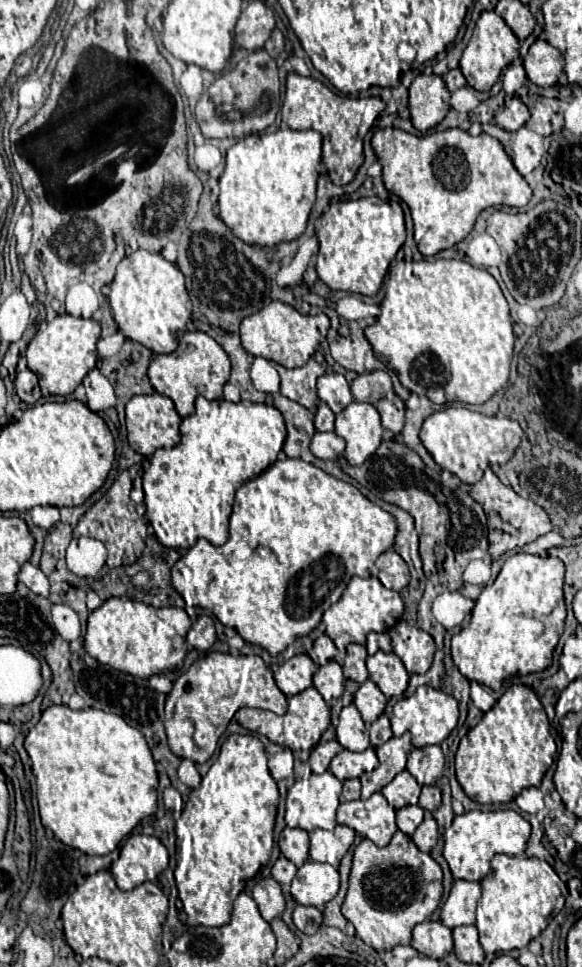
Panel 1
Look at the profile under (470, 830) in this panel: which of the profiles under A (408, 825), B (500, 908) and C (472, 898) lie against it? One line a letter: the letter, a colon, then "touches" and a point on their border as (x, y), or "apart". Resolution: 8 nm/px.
A: apart
B: touches (497, 854)
C: touches (467, 879)

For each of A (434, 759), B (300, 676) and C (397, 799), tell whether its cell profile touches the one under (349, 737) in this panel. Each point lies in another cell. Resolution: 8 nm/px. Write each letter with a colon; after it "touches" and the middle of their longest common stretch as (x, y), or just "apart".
A: apart
B: apart
C: apart

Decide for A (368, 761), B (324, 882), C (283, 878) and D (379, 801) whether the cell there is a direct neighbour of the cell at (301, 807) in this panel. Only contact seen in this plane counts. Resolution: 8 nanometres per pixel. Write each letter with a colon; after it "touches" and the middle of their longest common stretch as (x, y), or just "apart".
A: touches (335, 776)
B: apart
C: apart
D: touches (335, 812)

